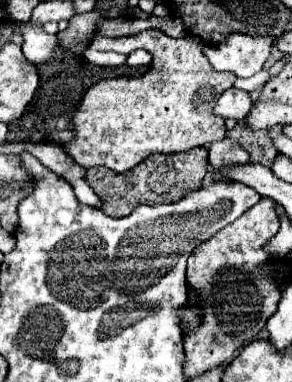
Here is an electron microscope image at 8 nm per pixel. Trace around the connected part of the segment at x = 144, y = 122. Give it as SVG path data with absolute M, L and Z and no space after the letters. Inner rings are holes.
M143 30L125 38L95 36L89 46L93 50L123 54L143 48L151 54L152 63L139 78L121 76L101 80L87 90L75 112L75 140L65 144L67 154L71 154L77 164L83 168L107 166L115 172L125 172L151 154L185 152L225 138L225 120L213 114L213 106L217 98L233 86L235 76L211 70L201 52L203 42L199 37L171 38L157 30Z

